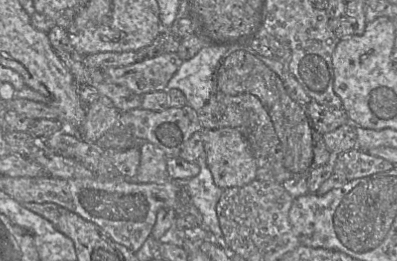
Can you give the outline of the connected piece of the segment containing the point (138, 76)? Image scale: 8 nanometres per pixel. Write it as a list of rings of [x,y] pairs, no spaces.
[[[175,53],[145,58],[131,65],[109,67],[103,70],[107,81],[128,88],[137,95],[166,91],[169,80],[182,64]]]

